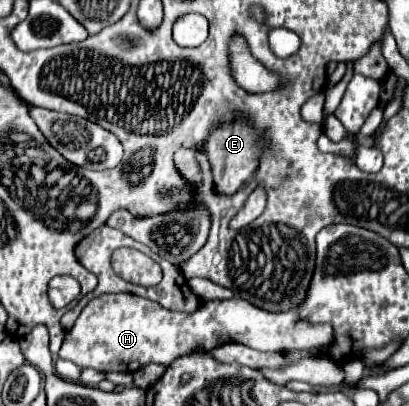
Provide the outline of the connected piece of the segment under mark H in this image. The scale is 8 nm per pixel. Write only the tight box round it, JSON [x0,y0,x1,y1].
[59,293,333,373]

